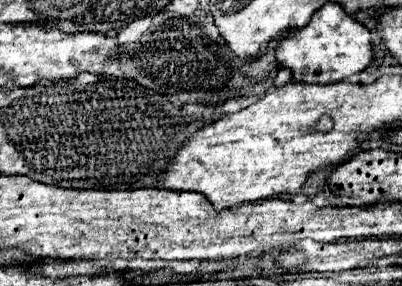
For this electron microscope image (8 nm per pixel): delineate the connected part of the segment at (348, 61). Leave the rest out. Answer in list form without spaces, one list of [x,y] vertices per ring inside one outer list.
[[[329,2],[319,8],[303,28],[289,30],[283,36],[275,48],[275,58],[283,68],[291,70],[295,82],[331,84],[359,74],[371,64],[373,52],[369,40],[371,34],[363,24],[353,20],[339,4]]]

